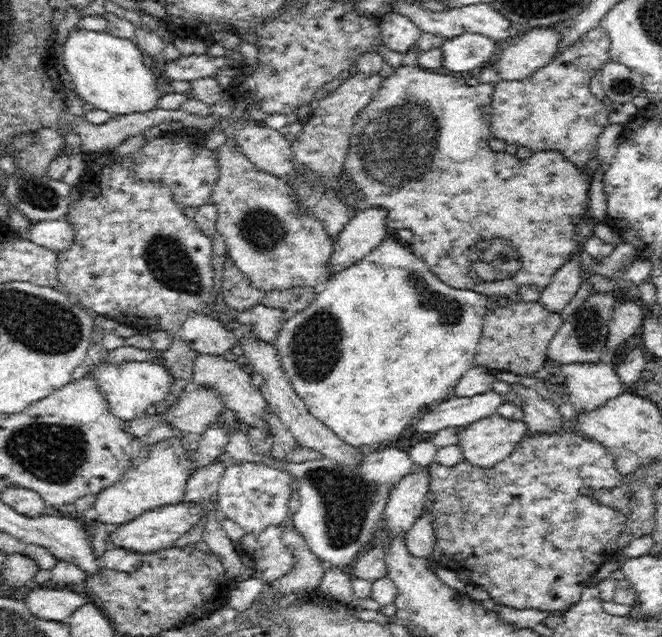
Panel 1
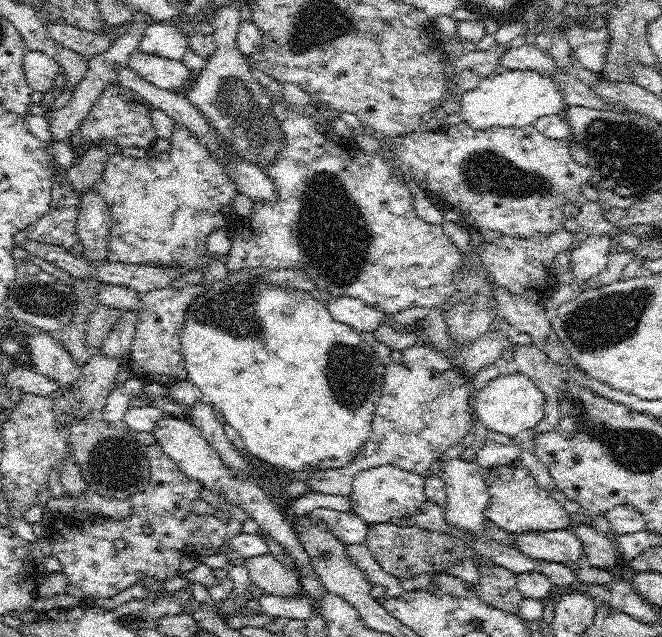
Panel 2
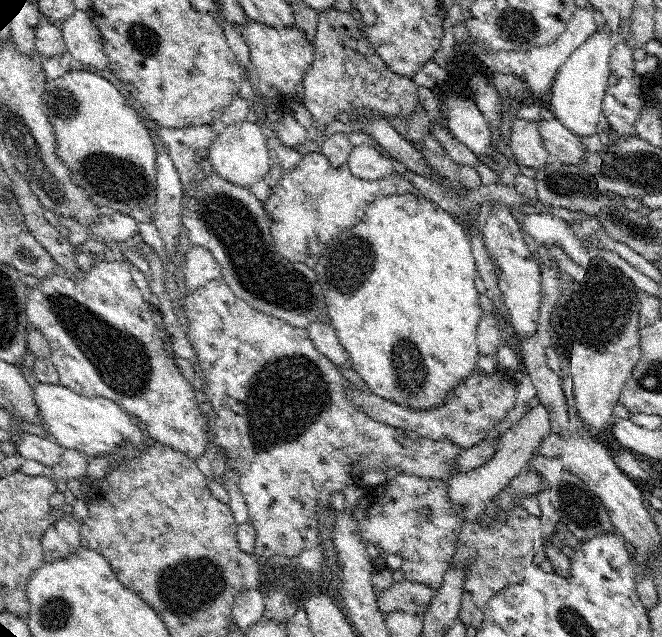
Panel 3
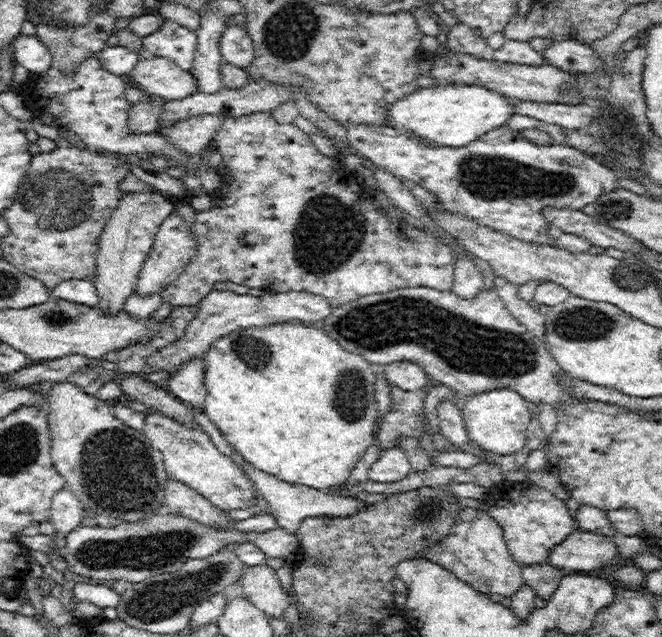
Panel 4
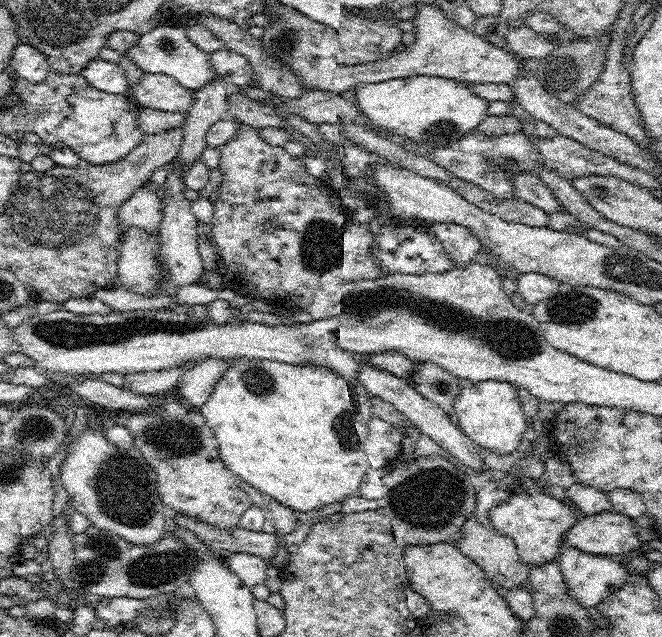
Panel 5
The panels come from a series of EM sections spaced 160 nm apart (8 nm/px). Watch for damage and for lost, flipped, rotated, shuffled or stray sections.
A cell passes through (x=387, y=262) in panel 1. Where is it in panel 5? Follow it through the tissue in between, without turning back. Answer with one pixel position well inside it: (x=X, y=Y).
(x=297, y=432)

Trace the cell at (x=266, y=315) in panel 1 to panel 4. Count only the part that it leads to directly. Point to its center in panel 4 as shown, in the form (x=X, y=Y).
(x=222, y=313)

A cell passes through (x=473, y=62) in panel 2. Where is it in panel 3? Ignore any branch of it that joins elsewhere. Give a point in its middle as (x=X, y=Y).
(x=47, y=452)

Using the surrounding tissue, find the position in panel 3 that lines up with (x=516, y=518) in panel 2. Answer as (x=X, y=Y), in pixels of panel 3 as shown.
(x=289, y=61)

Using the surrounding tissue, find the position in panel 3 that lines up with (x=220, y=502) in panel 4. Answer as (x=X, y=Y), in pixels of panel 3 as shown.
(x=524, y=241)

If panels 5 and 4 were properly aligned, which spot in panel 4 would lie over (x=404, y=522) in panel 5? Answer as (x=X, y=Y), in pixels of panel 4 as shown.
(x=406, y=537)

